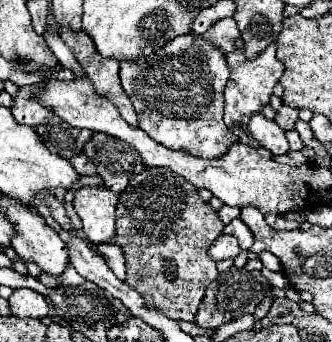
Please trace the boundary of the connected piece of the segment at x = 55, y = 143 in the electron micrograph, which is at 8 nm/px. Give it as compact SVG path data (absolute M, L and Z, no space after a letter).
M52 118L48 124L42 124L36 128L40 132L40 138L48 144L50 152L56 152L64 158L72 158L84 150L84 144L92 138L92 130L80 130L70 126L68 122L60 118Z

